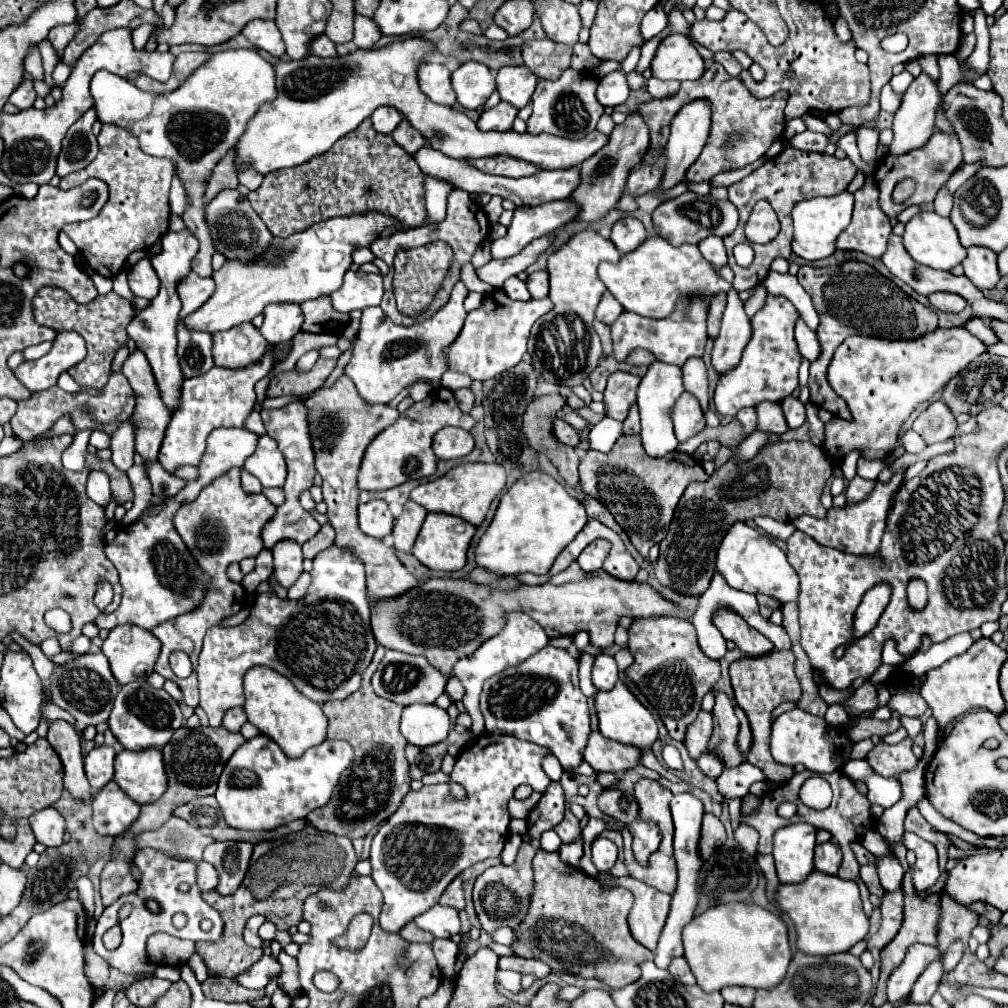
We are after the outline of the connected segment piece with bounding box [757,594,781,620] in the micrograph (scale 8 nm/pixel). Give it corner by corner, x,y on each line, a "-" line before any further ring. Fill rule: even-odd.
757,594
757,602
759,602
761,616
763,616
765,620
769,620
771,612
773,612
773,610
777,610
777,608
781,606
781,602
779,602
779,600
775,600
775,598
771,598
771,596
765,596
765,594

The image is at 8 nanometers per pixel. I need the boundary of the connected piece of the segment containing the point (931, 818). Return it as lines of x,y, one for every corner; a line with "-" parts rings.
923,798
923,800
919,800
919,804
915,804
917,808
919,808
919,812
923,814
923,818
927,818
927,822
937,830
937,832
945,832
945,834
953,834
953,836
957,836
957,838
961,838
961,840
965,840
965,842
971,842
971,844
975,844
975,842
981,842
983,838
979,838
979,836
975,836
973,832
969,832
969,830
963,830
959,824
955,824
955,822
951,822
951,820
947,820
945,816
941,816
931,804
929,804
929,800
927,798

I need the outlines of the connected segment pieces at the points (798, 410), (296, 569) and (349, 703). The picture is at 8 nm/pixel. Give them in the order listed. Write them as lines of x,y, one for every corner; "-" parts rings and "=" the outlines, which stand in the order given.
793,396
785,398
781,408
783,408
783,414
785,414
785,420
787,420
789,428
795,430
805,422
805,404
799,402
797,398
793,398
=
283,540
283,542
275,544
275,548
273,548
273,560
275,560
275,570
273,570
275,580
283,588
289,588
291,584
295,584
297,576
303,572
301,546
297,542
=
377,646
371,664
363,672
363,684
353,696
341,702
335,700
323,704
323,714
329,720
327,740
347,740
353,746
355,760
351,762
351,768
343,772
335,796
331,796
331,800
323,808
315,808
315,812
309,812
307,822
323,832
347,836
351,840
365,838
377,824
385,822
399,808
403,796
411,790
409,764
403,752
407,740
403,740
403,734
399,732
403,706
379,698
371,688
371,676
379,660
383,660
385,652
387,650
383,646

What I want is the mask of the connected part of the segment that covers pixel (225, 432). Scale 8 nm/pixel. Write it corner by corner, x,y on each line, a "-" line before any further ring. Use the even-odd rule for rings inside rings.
221,428
213,430
207,438
207,450
199,464
199,478
187,482
187,486
175,496
175,500
191,502
199,496
201,488
225,474
229,468
241,468
243,462
255,452
259,436
245,428

